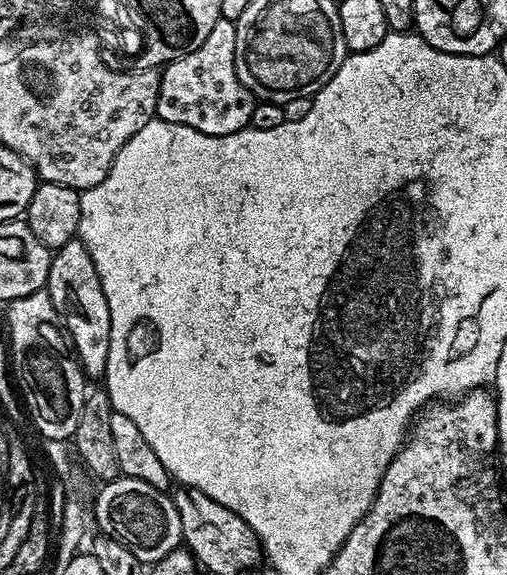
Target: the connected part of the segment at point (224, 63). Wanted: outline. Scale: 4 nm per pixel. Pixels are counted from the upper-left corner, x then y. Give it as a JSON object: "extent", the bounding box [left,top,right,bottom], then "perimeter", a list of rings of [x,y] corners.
{"extent":[156,21,257,135],"perimeter":[[[214,21],[210,35],[206,35],[206,43],[178,59],[169,61],[160,73],[160,90],[156,104],[156,117],[166,123],[182,123],[186,127],[194,127],[194,131],[202,131],[206,135],[230,135],[239,129],[247,129],[252,123],[252,112],[257,105],[257,98],[238,79],[236,70],[236,22]]]}

